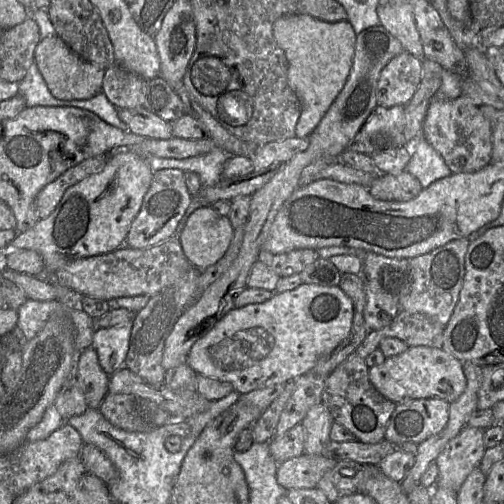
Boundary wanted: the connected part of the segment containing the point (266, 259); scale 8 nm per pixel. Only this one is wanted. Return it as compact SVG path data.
M311 248L295 249L280 254L273 254L260 249L257 260L271 267L282 277L300 273L306 265L315 261L318 257L318 251Z

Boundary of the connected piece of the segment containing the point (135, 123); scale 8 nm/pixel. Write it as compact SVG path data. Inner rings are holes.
M144 107L118 110L119 117L126 124L127 130L136 135L154 139L173 137L171 122L163 120Z

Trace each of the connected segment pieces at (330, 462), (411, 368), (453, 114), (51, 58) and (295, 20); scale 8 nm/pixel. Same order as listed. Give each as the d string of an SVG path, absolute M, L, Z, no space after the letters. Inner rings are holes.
M303 453L278 464L277 482L286 490L316 488L320 478L337 463L333 457Z
M428 346L407 347L403 353L369 367L369 379L379 393L396 404L423 398L439 398L451 403L466 388L463 362L442 348Z
M468 97L430 102L421 135L442 156L452 173L472 173L487 166L492 157L492 127L481 109Z
M58 36L42 38L39 41L35 49L34 62L42 74L51 94L57 99L89 99L102 89L105 70L83 60Z
M293 14L274 22L273 36L288 60L288 84L301 102L295 134L308 137L347 81L357 34L348 20L325 22L307 14Z

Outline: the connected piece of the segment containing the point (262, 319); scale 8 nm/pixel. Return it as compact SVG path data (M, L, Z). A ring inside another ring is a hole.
M301 283L298 287L284 292L274 292L273 296L262 303L248 304L241 308L233 308L225 314L211 330L197 340L191 347L187 364L197 374L227 381L232 384L239 394L248 393L257 389L285 383L286 381L310 372L318 362L327 357L347 337L351 330L354 316L354 307L351 298L339 286L322 286L314 283Z

